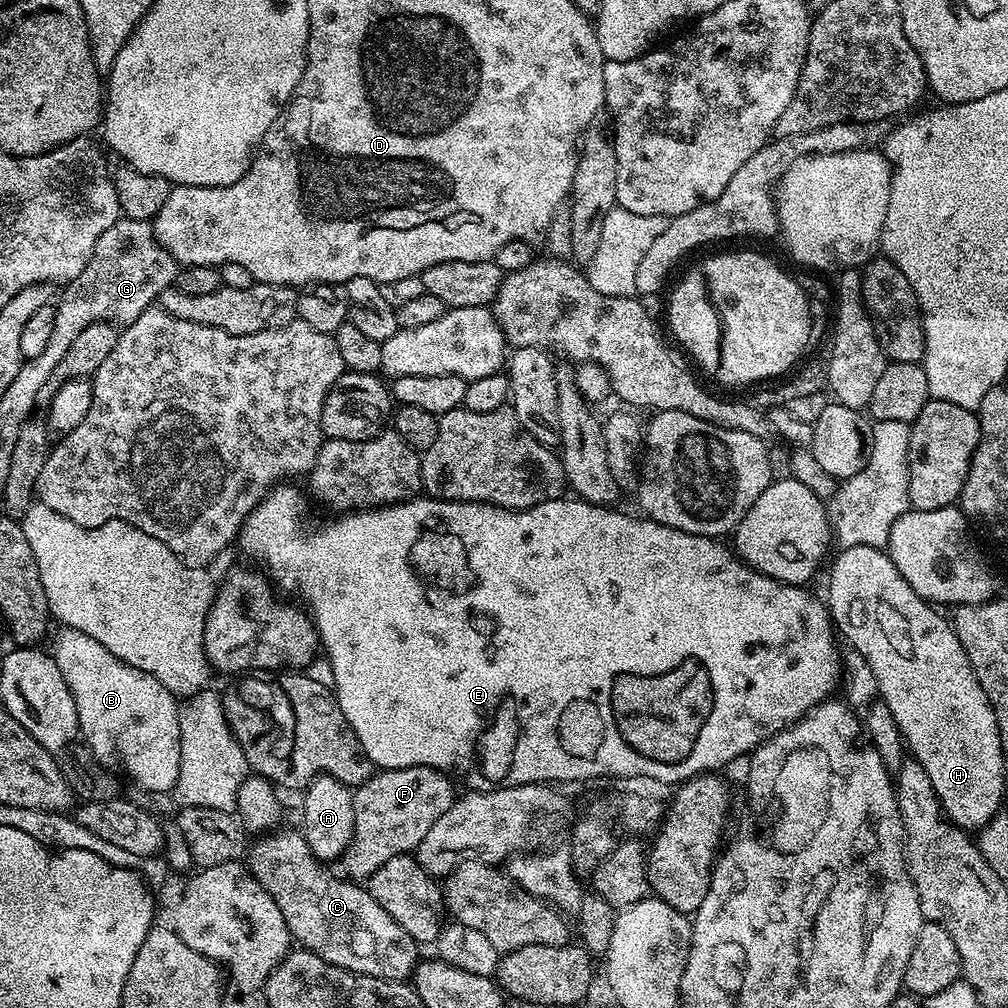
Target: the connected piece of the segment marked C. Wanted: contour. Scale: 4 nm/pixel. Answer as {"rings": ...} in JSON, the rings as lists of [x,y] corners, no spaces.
{"rings":[[[277,831],[275,834],[272,834],[277,834],[277,836],[272,836],[269,840],[262,841],[261,844],[253,850],[252,860],[250,859],[250,872],[256,877],[260,885],[272,895],[274,902],[278,902],[278,910],[282,910],[282,918],[286,918],[286,926],[288,927],[288,932],[292,935],[293,941],[295,941],[301,949],[308,949],[309,952],[313,952],[319,956],[319,958],[325,959],[326,962],[333,963],[334,966],[344,967],[348,971],[377,976],[380,979],[407,981],[418,968],[418,959],[416,960],[418,945],[416,940],[412,938],[398,922],[394,922],[394,918],[390,918],[390,914],[386,914],[386,910],[382,910],[382,906],[378,906],[376,899],[368,893],[367,887],[361,886],[359,883],[353,882],[347,878],[332,875],[331,871],[313,856],[310,846],[304,841],[303,835],[301,835],[299,831],[279,832],[280,831]]]}

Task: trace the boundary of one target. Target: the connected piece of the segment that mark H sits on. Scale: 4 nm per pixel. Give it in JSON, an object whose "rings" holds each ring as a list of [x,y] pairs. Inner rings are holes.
{"rings":[[[854,546],[853,548],[844,548],[841,553],[841,556],[833,562],[832,573],[828,576],[826,604],[830,609],[830,619],[838,629],[839,635],[841,637],[844,635],[852,643],[853,650],[868,663],[868,668],[872,671],[870,676],[876,683],[879,699],[889,708],[890,714],[893,715],[897,729],[903,736],[903,743],[906,745],[907,751],[923,766],[926,774],[930,776],[930,782],[936,791],[937,798],[940,799],[940,806],[944,815],[958,828],[965,830],[979,829],[985,821],[997,815],[997,812],[1001,809],[999,806],[1000,799],[1004,796],[1004,764],[1006,764],[1006,757],[1002,754],[1002,742],[1000,741],[996,715],[986,698],[986,690],[982,690],[982,686],[974,674],[974,666],[970,666],[970,658],[966,658],[966,650],[962,650],[962,642],[958,642],[956,629],[949,621],[947,624],[936,613],[939,611],[911,588],[906,582],[906,578],[902,578],[902,574],[898,574],[898,570],[887,551],[871,548],[870,546]]]}

